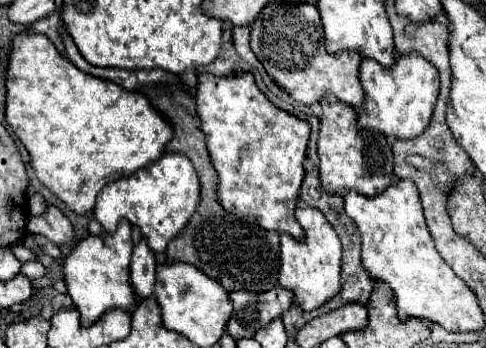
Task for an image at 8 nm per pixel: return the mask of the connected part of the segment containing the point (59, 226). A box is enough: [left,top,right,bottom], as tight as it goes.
[28,205,74,247]

